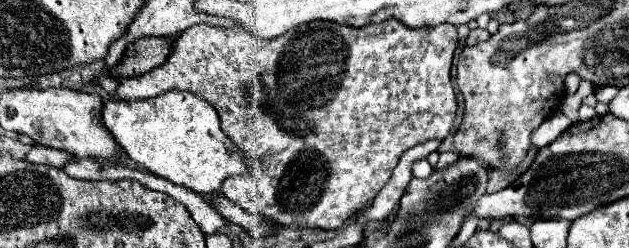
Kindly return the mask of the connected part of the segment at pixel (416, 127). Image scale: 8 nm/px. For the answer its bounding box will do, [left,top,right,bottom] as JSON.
[111,19,457,231]

